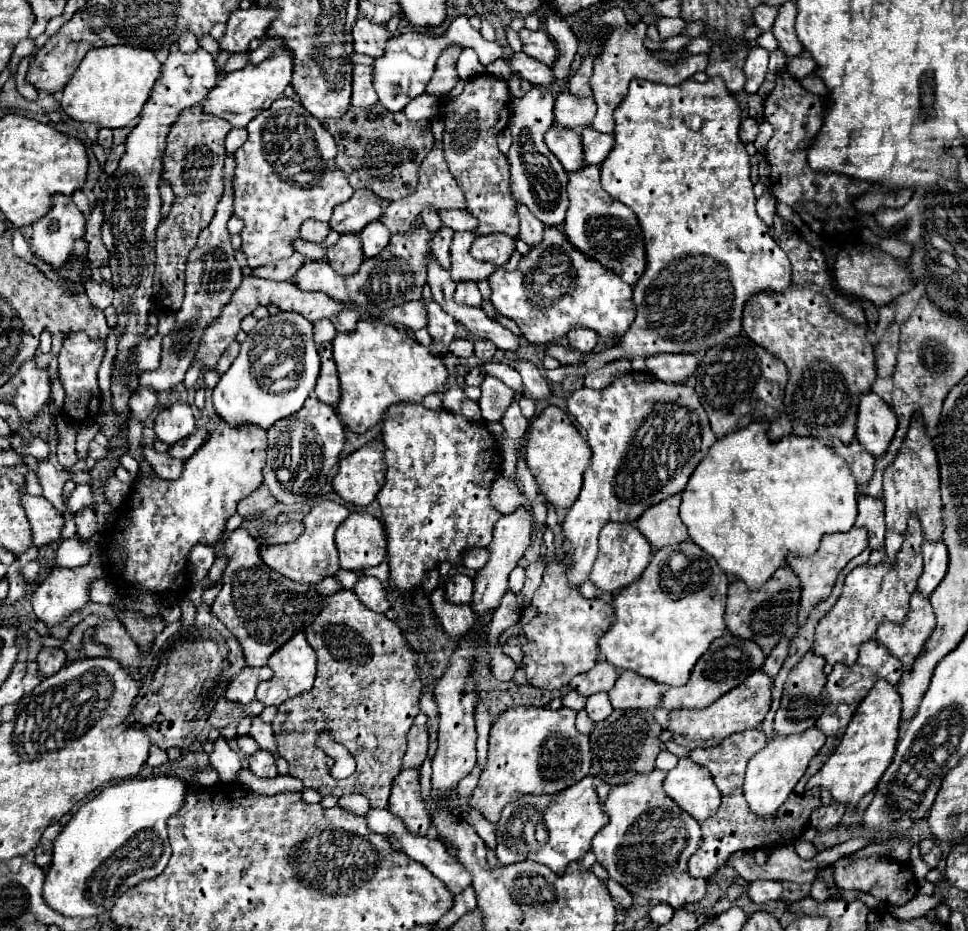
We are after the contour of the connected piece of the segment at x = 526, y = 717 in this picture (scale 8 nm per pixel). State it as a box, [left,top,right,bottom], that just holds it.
[471,708,591,824]

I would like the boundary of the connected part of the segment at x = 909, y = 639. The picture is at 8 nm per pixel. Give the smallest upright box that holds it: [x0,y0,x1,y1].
[877,590,935,668]

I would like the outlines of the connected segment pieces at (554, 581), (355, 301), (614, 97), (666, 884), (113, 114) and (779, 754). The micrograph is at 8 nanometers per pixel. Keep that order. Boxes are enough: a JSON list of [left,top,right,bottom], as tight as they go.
[[519,560,613,690],[289,224,429,332],[591,8,707,134],[591,770,707,910],[61,46,159,128],[745,728,825,816]]

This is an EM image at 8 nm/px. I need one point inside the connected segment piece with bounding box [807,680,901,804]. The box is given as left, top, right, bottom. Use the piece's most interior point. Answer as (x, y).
(867, 748)

